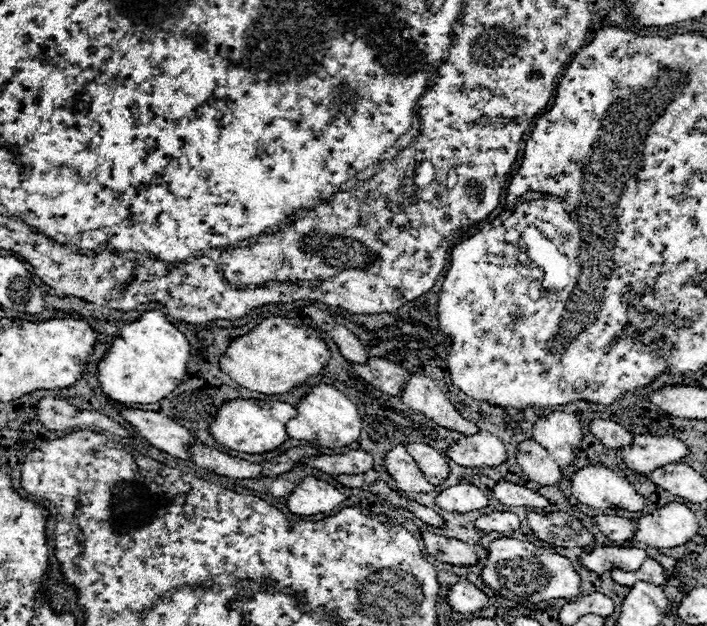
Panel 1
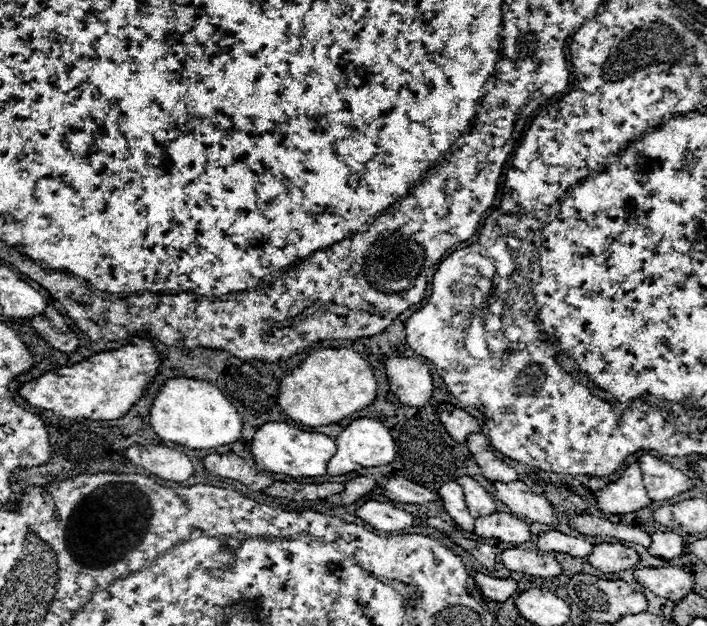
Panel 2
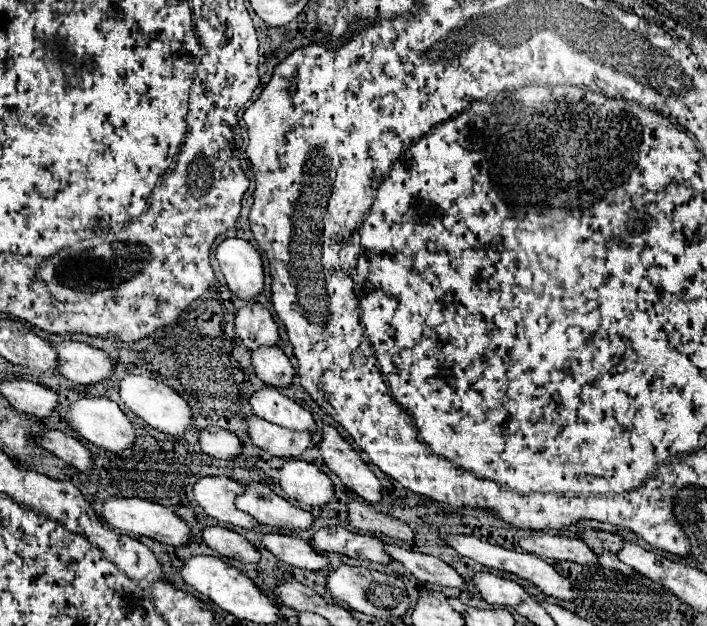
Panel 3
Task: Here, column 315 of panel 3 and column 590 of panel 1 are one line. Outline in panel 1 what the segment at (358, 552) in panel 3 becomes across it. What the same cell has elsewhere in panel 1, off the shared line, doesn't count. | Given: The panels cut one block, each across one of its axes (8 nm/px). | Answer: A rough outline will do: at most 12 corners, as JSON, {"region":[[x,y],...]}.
{"region":[[528,512],[550,546],[594,546],[586,526],[566,512]]}

